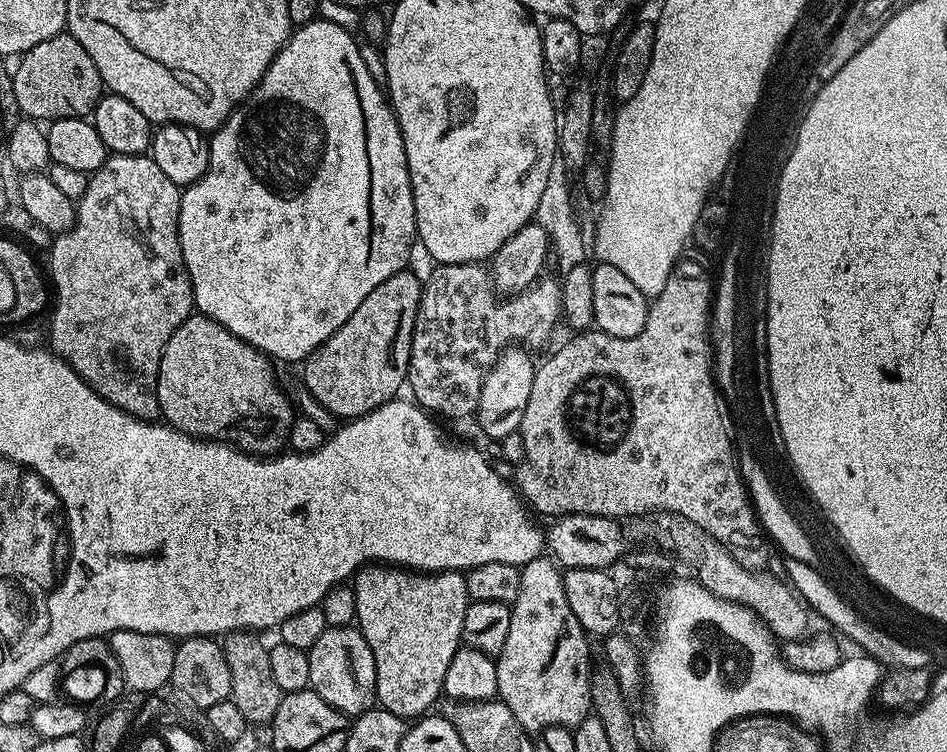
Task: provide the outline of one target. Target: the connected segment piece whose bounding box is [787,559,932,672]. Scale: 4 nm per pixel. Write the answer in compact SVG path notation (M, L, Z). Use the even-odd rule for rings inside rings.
M789 559L788 577L791 587L797 592L797 595L805 602L805 605L816 615L820 614L839 635L844 634L852 640L865 655L872 656L885 669L896 671L898 669L912 672L931 667L931 651L927 647L915 646L913 643L906 644L894 635L890 634L883 625L877 621L867 618L863 613L859 613L855 607L848 602L841 593L835 589L834 585L829 583L825 577L814 570L811 566L800 560Z

